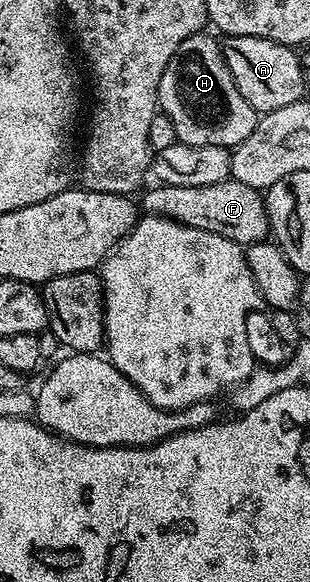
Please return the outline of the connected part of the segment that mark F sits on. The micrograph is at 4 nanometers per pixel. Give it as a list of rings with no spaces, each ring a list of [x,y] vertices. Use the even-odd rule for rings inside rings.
[[[228,179],[212,186],[158,184],[153,187],[147,187],[140,199],[141,211],[150,216],[162,216],[189,228],[215,232],[240,246],[261,244],[271,235],[263,193],[252,186],[244,186],[244,182]]]

